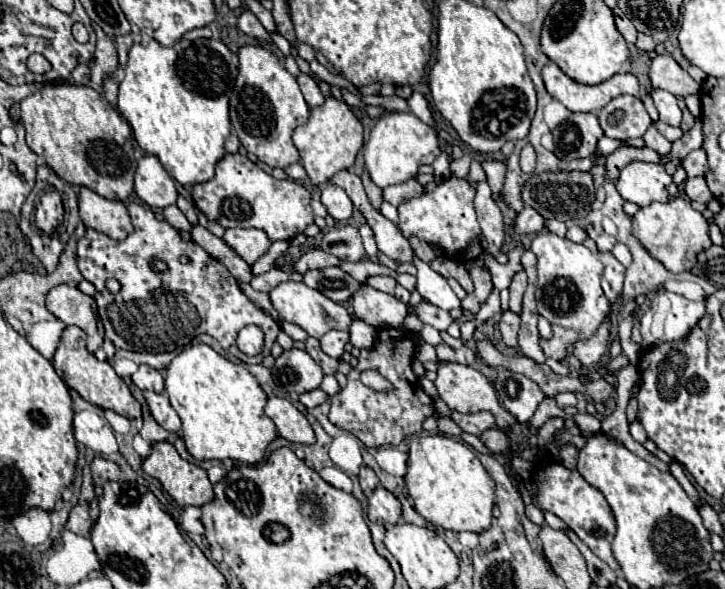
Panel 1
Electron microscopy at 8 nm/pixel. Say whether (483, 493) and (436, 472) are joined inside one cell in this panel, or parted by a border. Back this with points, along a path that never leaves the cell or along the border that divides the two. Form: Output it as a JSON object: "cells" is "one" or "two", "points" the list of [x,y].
{"cells":"one","points":[[484,490]]}

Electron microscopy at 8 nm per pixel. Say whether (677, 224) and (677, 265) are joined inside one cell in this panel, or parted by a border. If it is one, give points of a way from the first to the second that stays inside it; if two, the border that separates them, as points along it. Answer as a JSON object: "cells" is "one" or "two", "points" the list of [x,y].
{"cells":"one","points":[[679,244]]}

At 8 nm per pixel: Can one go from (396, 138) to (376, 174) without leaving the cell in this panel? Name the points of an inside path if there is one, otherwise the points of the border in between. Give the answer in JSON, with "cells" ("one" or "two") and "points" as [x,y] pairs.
{"cells":"one","points":[[386,159]]}

